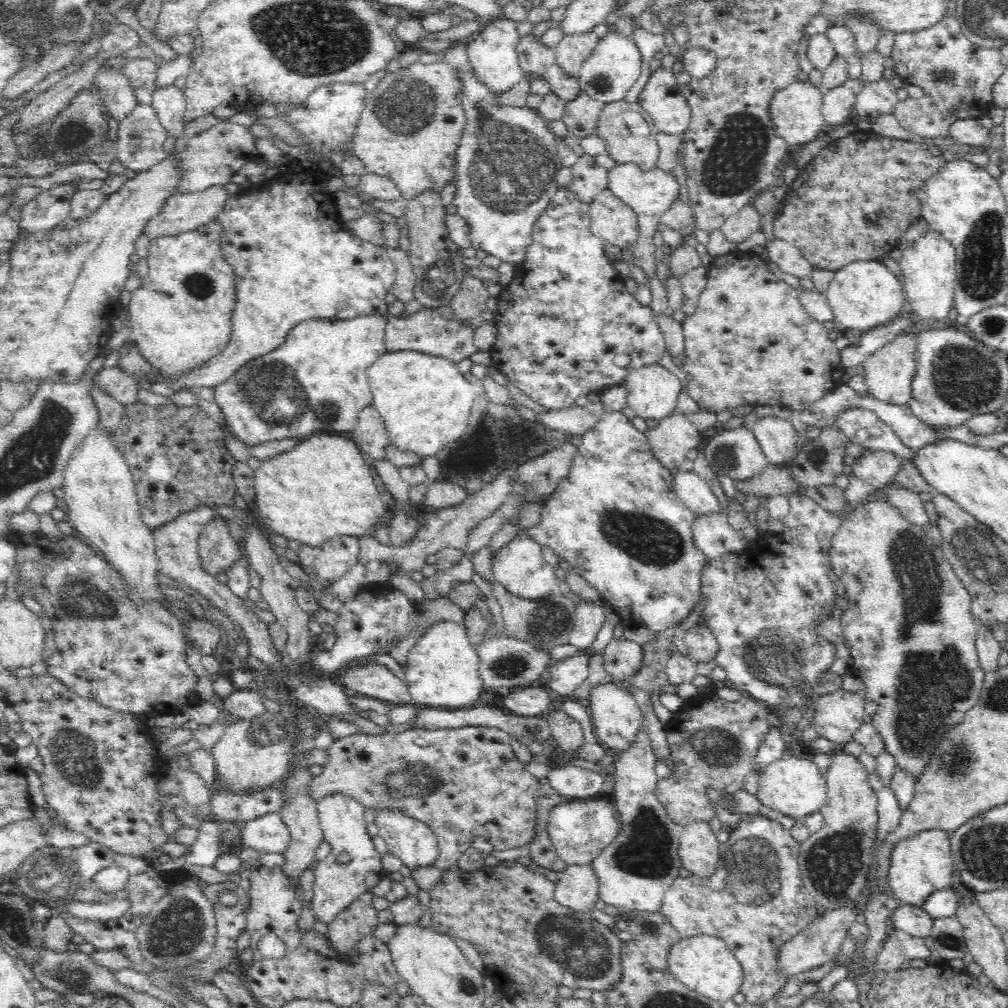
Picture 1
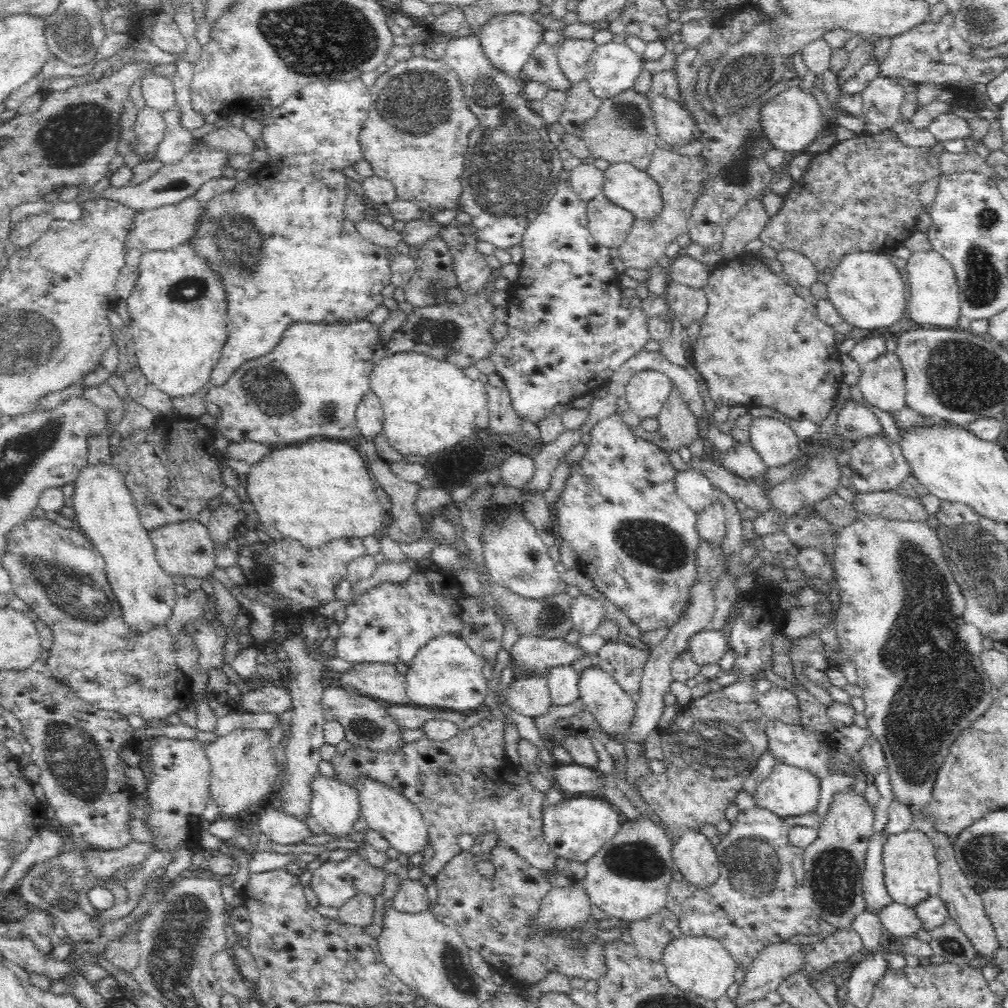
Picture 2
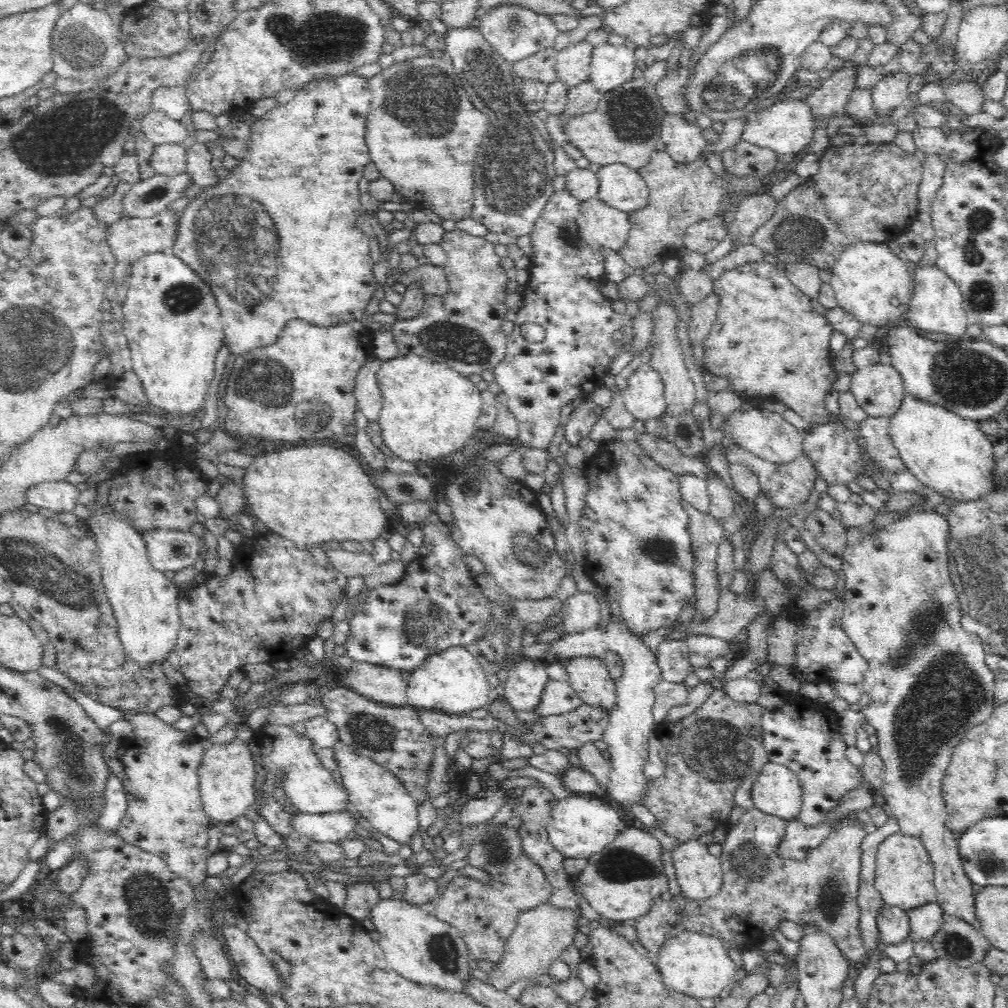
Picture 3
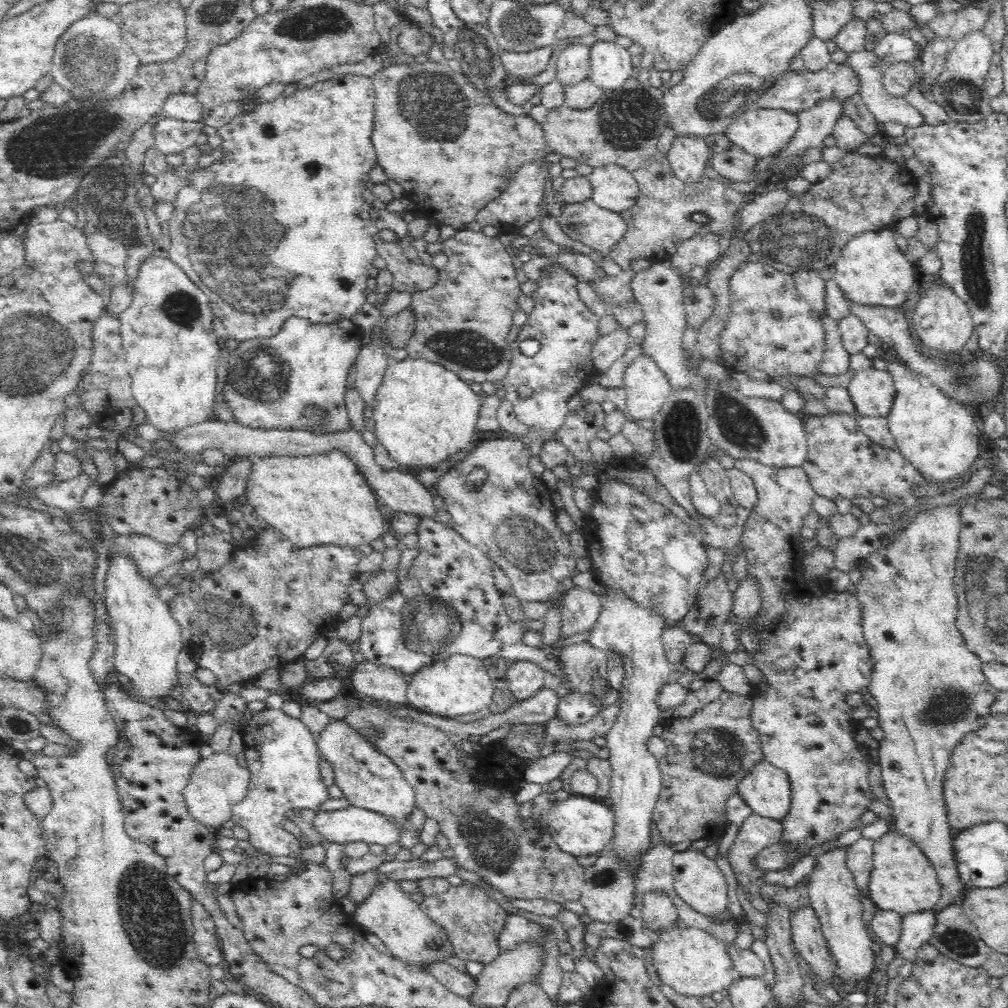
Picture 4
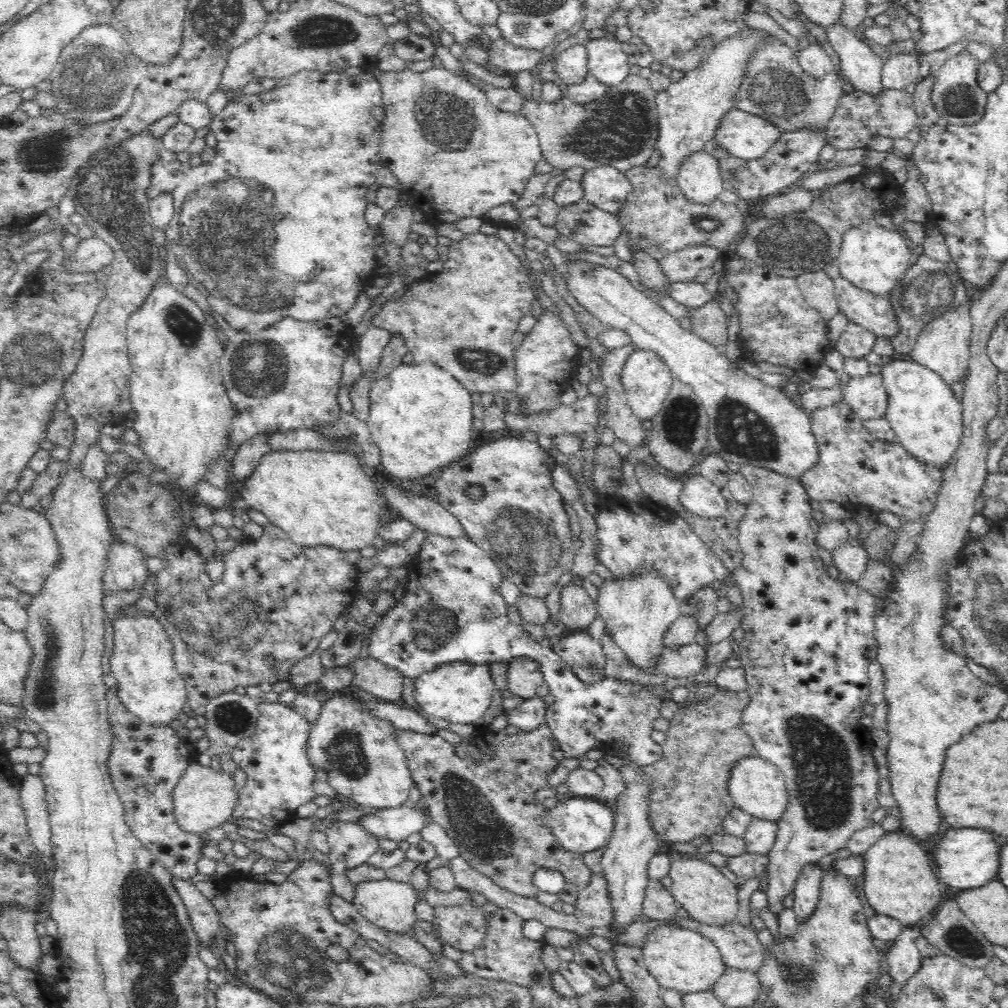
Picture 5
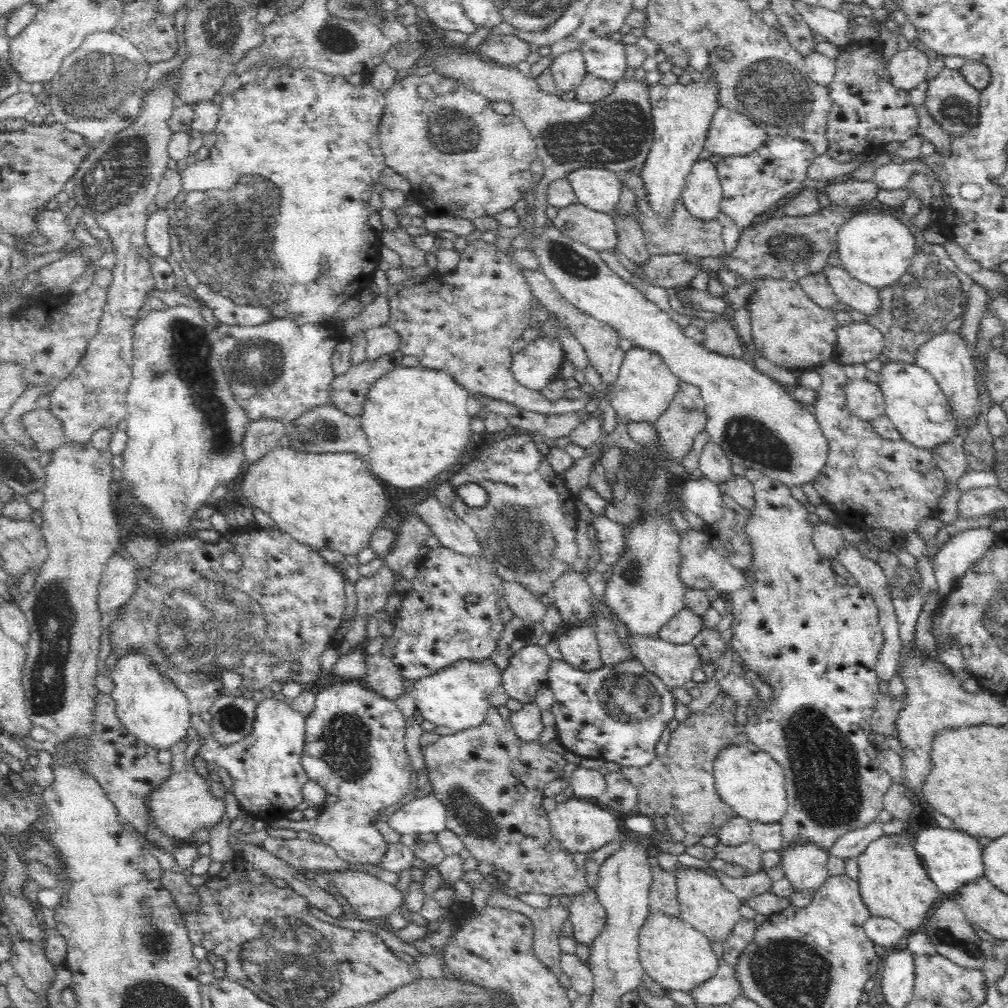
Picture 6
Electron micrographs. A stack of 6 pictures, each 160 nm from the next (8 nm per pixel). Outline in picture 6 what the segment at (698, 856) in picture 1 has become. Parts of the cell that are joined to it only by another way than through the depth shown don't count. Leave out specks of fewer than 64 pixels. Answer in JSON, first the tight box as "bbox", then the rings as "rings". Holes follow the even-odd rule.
{"bbox":[674,865,742,942],"rings":[[[679,865],[674,872],[676,872],[680,918],[689,922],[695,930],[702,932],[710,942],[724,942],[730,936],[736,922],[742,918],[740,916],[742,901],[717,877],[707,874],[703,869]]]}

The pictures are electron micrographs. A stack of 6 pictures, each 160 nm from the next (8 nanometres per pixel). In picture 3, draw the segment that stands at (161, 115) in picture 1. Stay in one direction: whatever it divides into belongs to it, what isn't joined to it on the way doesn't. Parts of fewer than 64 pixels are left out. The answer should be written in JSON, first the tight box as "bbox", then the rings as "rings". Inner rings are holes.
{"bbox":[149,142,187,176],"rings":[[[182,142],[156,145],[149,164],[158,174],[172,176],[181,173],[187,165],[187,150]]]}

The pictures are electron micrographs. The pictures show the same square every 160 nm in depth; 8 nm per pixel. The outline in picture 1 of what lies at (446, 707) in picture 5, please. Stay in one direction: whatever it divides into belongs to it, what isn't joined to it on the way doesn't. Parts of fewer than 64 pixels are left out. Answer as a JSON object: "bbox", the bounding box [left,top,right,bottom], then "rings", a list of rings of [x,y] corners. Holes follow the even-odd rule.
{"bbox":[404,620,483,706],"rings":[[[441,620],[428,628],[407,654],[404,680],[408,685],[415,706],[472,706],[483,690],[479,675],[479,656],[468,638],[465,623]]]}

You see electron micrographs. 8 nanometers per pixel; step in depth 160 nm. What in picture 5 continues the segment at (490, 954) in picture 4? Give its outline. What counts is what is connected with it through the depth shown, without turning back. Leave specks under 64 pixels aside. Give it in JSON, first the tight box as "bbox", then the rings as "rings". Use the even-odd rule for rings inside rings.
{"bbox":[431,898,491,954],"rings":[[[468,898],[466,902],[458,905],[438,905],[433,907],[434,918],[432,918],[431,924],[434,924],[434,928],[436,928],[436,932],[438,932],[443,944],[456,948],[462,954],[472,954],[486,947],[491,914],[482,912],[475,900]]]}

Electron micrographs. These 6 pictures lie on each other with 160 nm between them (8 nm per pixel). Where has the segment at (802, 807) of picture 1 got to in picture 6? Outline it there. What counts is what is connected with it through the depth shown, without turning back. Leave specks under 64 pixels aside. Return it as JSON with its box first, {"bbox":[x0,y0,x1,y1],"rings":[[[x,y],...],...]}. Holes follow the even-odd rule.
{"bbox":[714,742,787,822],"rings":[[[748,742],[744,746],[728,746],[714,762],[714,778],[721,798],[751,822],[779,822],[787,813],[787,793],[783,768],[762,749]]]}

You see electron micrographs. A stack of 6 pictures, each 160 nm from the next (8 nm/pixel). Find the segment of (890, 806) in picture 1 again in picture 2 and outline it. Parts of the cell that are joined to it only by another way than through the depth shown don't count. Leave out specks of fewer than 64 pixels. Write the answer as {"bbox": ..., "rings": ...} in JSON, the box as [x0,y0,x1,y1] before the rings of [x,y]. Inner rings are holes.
{"bbox":[862,832,894,916],"rings":[[[878,832],[868,842],[865,868],[862,874],[862,890],[865,898],[866,910],[878,916],[880,910],[894,904],[894,897],[886,889],[884,873],[884,846],[890,838],[887,832]]]}

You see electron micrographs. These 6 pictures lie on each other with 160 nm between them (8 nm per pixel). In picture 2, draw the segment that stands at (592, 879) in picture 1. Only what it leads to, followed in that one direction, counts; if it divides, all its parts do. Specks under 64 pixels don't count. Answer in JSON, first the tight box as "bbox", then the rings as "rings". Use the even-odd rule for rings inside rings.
{"bbox":[538,881,592,930],"rings":[[[573,881],[570,886],[551,887],[543,898],[542,910],[538,910],[538,925],[550,926],[551,930],[572,930],[574,926],[588,924],[592,901],[583,881]]]}

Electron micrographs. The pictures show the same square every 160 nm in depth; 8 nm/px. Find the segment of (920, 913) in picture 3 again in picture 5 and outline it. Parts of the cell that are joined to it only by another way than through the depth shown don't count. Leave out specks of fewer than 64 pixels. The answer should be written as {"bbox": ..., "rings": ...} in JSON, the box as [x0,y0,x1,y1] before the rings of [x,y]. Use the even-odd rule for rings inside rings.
{"bbox":[883,922,923,986],"rings":[[[923,922],[909,924],[893,942],[891,949],[883,953],[883,965],[888,966],[892,982],[904,986],[919,969],[923,956],[917,941],[923,936]]]}

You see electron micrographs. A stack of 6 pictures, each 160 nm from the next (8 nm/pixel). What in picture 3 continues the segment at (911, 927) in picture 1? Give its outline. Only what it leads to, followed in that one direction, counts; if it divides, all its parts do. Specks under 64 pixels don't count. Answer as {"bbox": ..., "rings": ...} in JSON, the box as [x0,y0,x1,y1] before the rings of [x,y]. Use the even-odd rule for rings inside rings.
{"bbox":[877,903,911,945],"rings":[[[883,903],[877,916],[882,945],[898,944],[911,934],[909,911]]]}

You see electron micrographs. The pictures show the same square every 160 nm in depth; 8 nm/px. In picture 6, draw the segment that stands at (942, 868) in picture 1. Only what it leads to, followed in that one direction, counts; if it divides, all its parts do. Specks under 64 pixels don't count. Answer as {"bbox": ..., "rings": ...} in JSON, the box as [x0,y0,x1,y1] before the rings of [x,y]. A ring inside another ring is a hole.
{"bbox":[856,833,940,933],"rings":[[[907,833],[885,835],[874,840],[864,851],[860,857],[856,858],[860,869],[856,880],[859,883],[860,895],[864,903],[868,905],[871,916],[893,918],[909,933],[921,929],[937,903],[940,890],[928,877],[923,861],[915,848],[915,840]]]}

